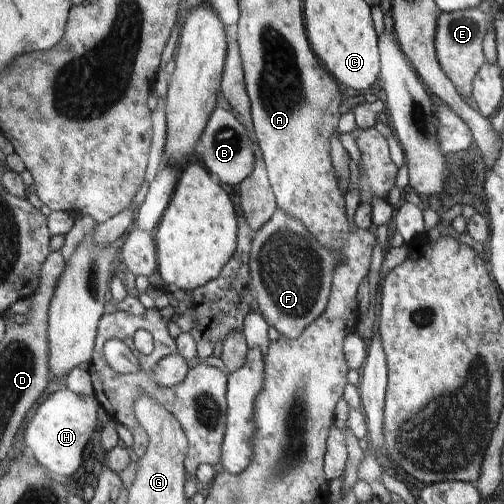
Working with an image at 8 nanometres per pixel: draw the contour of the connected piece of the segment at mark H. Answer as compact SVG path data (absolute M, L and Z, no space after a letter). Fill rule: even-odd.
M68 388L52 392L26 422L24 445L32 450L39 466L48 473L69 477L84 464L87 456L87 444L96 438L96 421L101 405L94 395L80 395Z

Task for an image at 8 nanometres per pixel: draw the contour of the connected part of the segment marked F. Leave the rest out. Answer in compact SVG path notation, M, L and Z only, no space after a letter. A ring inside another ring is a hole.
M281 209L253 236L248 264L250 290L260 305L258 312L280 335L299 338L325 312L334 270L345 255L316 240L302 222Z

